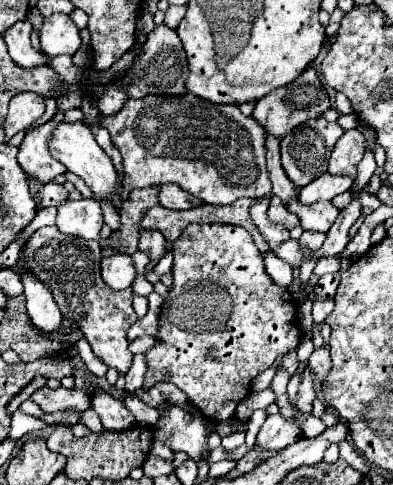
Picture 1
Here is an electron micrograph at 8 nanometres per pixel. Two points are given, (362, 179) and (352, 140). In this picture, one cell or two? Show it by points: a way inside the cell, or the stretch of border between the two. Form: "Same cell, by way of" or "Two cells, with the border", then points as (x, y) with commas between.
Two cells, with the border (355, 183), (357, 182), (359, 163), (361, 163), (361, 161), (363, 160), (365, 151), (368, 148)

